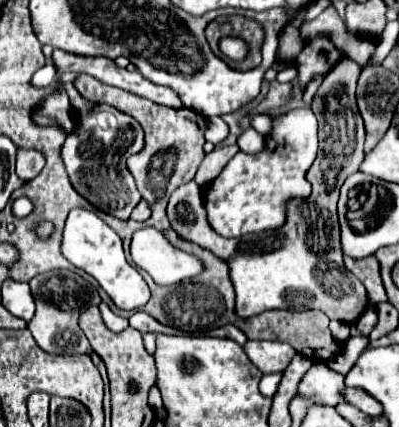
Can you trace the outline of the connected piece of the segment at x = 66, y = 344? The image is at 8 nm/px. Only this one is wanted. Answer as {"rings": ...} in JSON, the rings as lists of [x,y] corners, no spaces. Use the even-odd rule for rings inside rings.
{"rings":[[[49,271],[43,275],[37,275],[29,281],[37,311],[33,315],[33,319],[29,321],[29,331],[33,335],[33,339],[37,341],[37,345],[41,349],[45,349],[45,353],[87,353],[91,355],[93,363],[101,369],[105,369],[101,357],[91,351],[91,345],[87,341],[87,337],[83,335],[83,331],[77,325],[77,317],[79,313],[91,305],[91,303],[101,303],[101,297],[97,293],[97,289],[83,279],[81,275],[73,273],[73,271]]]}

